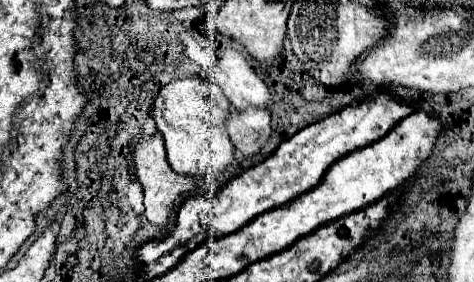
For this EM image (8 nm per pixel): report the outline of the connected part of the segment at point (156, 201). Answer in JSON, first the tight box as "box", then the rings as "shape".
{"box":[132,132,196,228],"shape":[[[156,132],[154,136],[150,136],[146,142],[140,142],[134,146],[134,152],[132,152],[132,158],[134,158],[134,168],[136,168],[136,176],[144,188],[144,216],[148,218],[148,222],[152,222],[154,226],[158,228],[164,228],[168,224],[168,218],[170,218],[170,212],[174,208],[174,202],[176,198],[184,196],[186,192],[194,192],[194,186],[196,186],[196,180],[190,178],[190,176],[178,176],[168,160],[166,160],[166,150],[164,150],[164,140],[162,136]]]}

